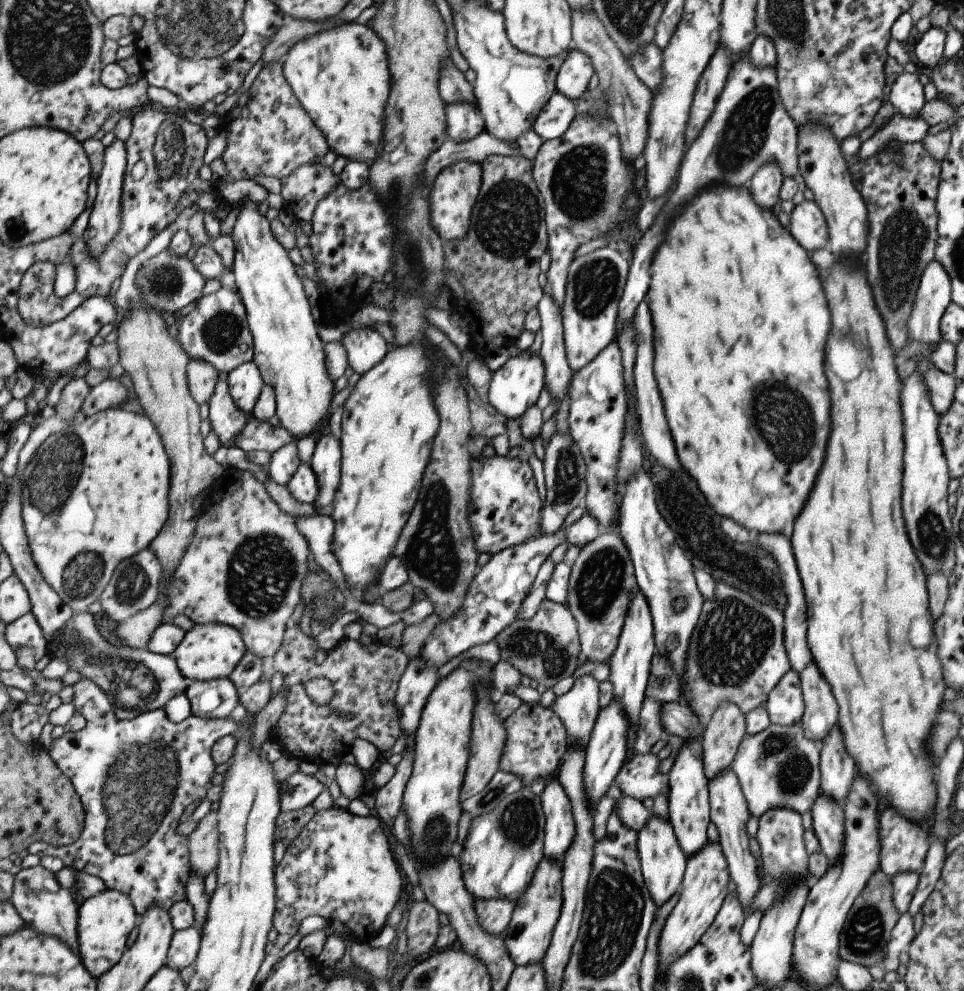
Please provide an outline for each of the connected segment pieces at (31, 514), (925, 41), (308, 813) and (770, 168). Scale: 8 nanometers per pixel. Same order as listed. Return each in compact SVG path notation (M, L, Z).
M108 408L96 412L94 415L85 416L84 420L73 421L53 434L50 434L29 459L22 472L22 527L27 539L28 550L32 564L41 573L46 586L70 608L73 613L87 611L87 606L99 600L101 591L110 581L112 572L122 560L129 559L139 551L148 547L148 544L158 535L161 527L169 518L168 488L170 485L170 468L167 453L164 451L162 440L154 424L146 415L135 414L120 408Z
M932 25L921 35L913 48L918 69L928 71L943 59L945 39L946 32Z
M312 804L294 811L279 811L275 819L274 842L281 840L286 847L290 845L315 811Z
M772 162L762 164L751 175L747 187L753 196L753 200L761 208L770 210L779 200L782 177L780 168Z

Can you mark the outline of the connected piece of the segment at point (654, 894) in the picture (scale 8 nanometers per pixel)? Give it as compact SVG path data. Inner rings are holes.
M651 813L647 822L636 833L636 851L645 888L656 908L659 908L677 891L685 870L686 856L676 841L668 819Z

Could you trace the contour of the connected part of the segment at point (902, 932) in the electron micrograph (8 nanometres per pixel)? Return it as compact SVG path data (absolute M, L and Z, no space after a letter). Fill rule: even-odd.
M907 911L900 914L899 920L897 920L890 931L890 939L885 948L883 960L880 963L885 972L897 968L899 964L897 956L899 956L899 952L905 950L907 944L909 944L916 935L913 931L912 916Z

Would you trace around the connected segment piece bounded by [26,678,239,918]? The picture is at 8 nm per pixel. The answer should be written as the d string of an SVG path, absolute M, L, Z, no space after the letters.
M79 679L72 686L73 695L70 703L74 706L74 712L79 712L85 719L85 725L78 731L72 732L67 730L59 738L53 739L50 743L49 756L52 761L59 767L59 770L67 775L67 778L71 781L74 791L77 793L79 800L83 807L83 830L81 834L70 844L62 847L54 847L43 841L37 841L31 843L26 849L29 854L41 856L57 857L61 860L63 866L80 867L87 874L91 876L95 875L100 878L105 884L107 889L115 889L116 891L123 892L129 897L134 911L137 914L137 918L140 914L152 904L159 905L161 908L167 909L175 904L177 901L184 900L184 886L186 878L189 872L188 863L188 842L186 836L175 835L175 828L184 819L187 812L187 806L190 804L193 806L195 800L204 798L205 791L207 790L207 784L210 783L210 776L213 774L213 768L216 764L211 758L211 746L215 744L216 740L223 738L225 735L235 735L238 730L238 722L234 722L231 718L225 717L207 718L195 715L189 715L178 723L171 722L163 709L151 709L147 712L140 712L132 719L119 719L115 716L113 710L111 710L110 702L105 697L105 693L99 689L96 684L93 684L89 679Z

